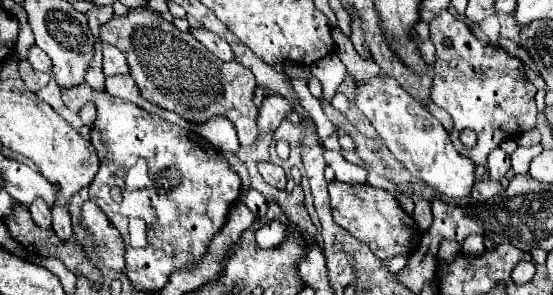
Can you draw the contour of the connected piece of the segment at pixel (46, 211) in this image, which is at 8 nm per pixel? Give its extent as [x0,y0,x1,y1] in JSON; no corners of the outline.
[30,197,52,227]

